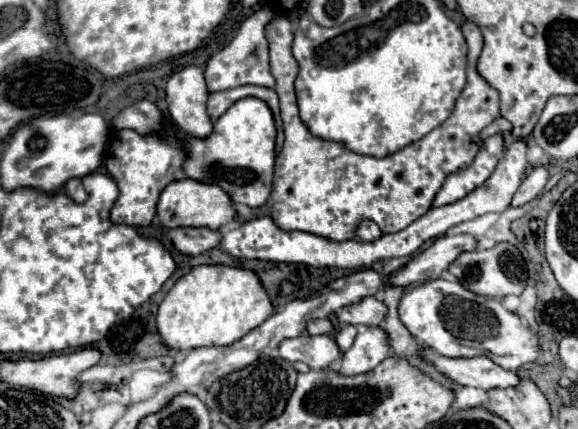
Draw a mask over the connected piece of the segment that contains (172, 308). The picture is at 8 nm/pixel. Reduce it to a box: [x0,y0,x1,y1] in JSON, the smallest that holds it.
[156,264,274,350]

